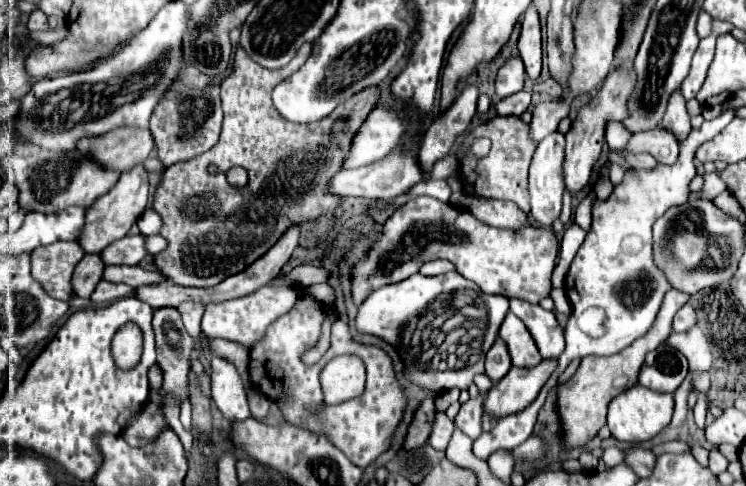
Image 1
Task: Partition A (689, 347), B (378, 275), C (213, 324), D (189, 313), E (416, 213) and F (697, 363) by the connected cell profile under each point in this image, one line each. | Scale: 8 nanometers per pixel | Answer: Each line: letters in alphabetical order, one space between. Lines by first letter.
A F
B E
C
D

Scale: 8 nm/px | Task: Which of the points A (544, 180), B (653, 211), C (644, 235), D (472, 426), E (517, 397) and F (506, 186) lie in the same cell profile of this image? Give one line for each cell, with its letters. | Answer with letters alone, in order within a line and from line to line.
A
B C
D
E
F

